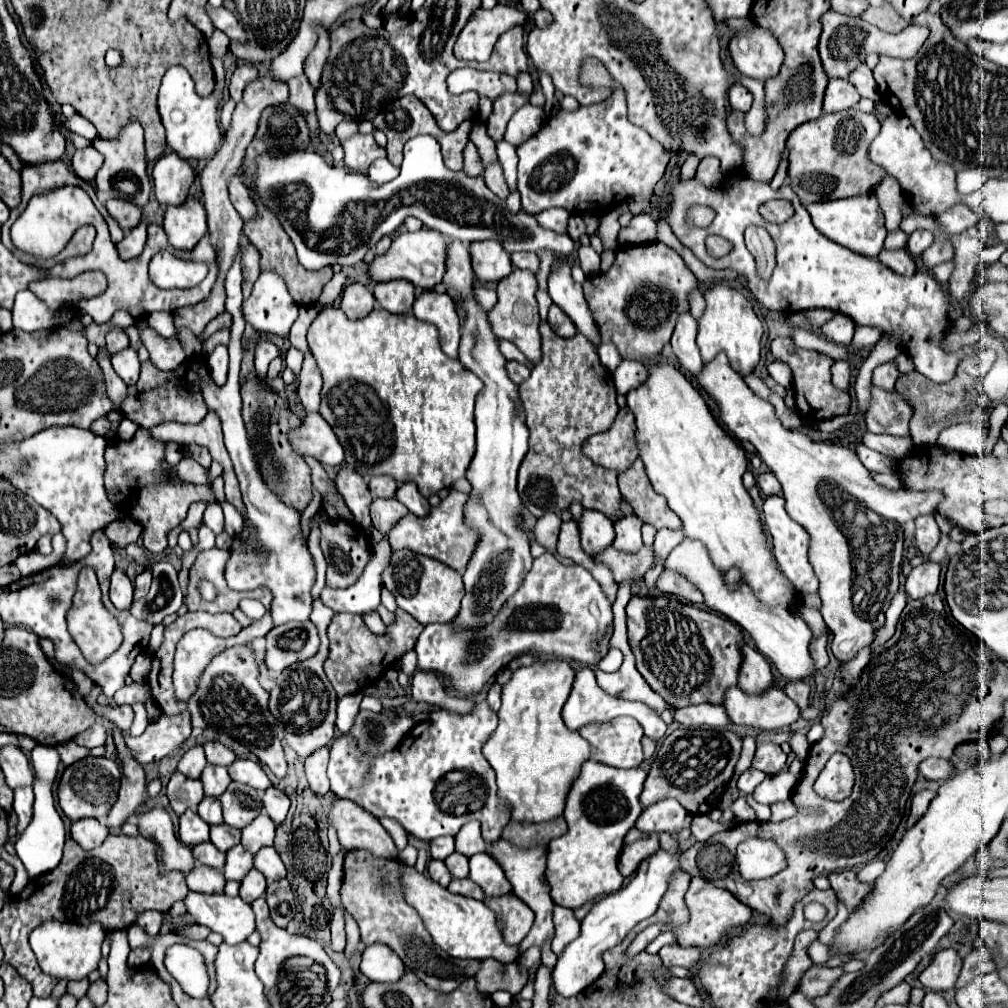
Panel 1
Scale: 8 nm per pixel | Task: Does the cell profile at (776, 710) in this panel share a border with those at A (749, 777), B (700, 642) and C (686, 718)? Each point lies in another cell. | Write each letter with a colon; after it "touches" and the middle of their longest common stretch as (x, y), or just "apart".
A: apart
B: touches (726, 692)
C: touches (727, 713)

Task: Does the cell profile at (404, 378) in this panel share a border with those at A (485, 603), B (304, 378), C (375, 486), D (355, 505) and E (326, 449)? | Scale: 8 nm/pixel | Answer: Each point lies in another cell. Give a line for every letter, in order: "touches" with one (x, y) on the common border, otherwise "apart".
A: touches (474, 410)
B: touches (321, 376)
C: touches (386, 475)
D: touches (355, 470)
E: touches (334, 433)

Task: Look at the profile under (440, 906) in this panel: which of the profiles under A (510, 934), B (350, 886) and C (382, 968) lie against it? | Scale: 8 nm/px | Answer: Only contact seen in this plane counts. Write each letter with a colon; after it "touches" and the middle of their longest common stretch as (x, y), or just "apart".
A: touches (497, 925)
B: touches (423, 923)
C: apart

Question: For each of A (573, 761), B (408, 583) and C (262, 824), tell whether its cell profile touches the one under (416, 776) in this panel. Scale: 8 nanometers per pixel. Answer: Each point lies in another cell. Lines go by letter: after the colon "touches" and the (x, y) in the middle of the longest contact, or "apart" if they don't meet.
A: touches (493, 768)
B: apart
C: apart

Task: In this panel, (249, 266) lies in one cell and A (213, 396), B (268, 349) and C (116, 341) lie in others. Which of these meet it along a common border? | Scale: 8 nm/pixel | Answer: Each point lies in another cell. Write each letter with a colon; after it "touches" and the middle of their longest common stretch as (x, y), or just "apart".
A: touches (242, 276)
B: apart
C: apart

